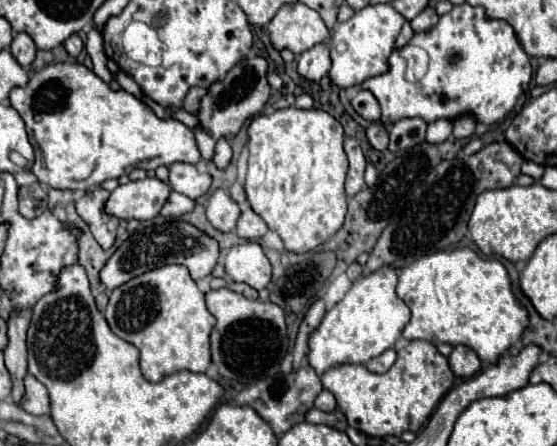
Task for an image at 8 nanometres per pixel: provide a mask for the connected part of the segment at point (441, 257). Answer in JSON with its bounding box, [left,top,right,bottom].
[397,249,529,363]

